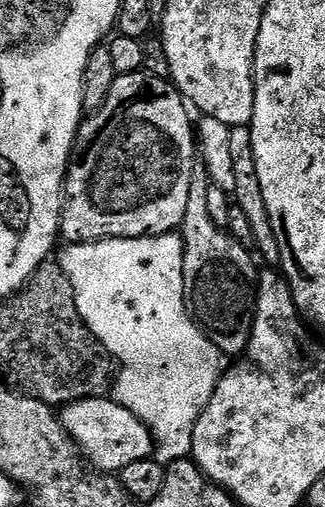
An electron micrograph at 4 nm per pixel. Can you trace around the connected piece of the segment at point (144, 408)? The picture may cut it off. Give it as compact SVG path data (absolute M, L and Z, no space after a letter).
M177 232L162 233L158 237L137 237L136 239L120 239L119 237L109 237L106 241L84 241L81 243L70 243L65 246L67 249L60 256L60 264L64 275L68 275L68 283L72 283L72 291L76 295L76 307L80 311L83 323L90 329L99 345L115 362L122 366L117 366L116 376L112 381L112 399L120 403L120 407L128 407L136 419L140 419L148 427L148 431L154 436L153 460L162 465L168 466L173 461L185 461L192 454L192 435L196 431L198 416L208 407L212 395L218 386L218 379L224 372L223 358L218 349L209 341L202 330L195 325L186 309L184 299L184 251L182 250L182 239Z

